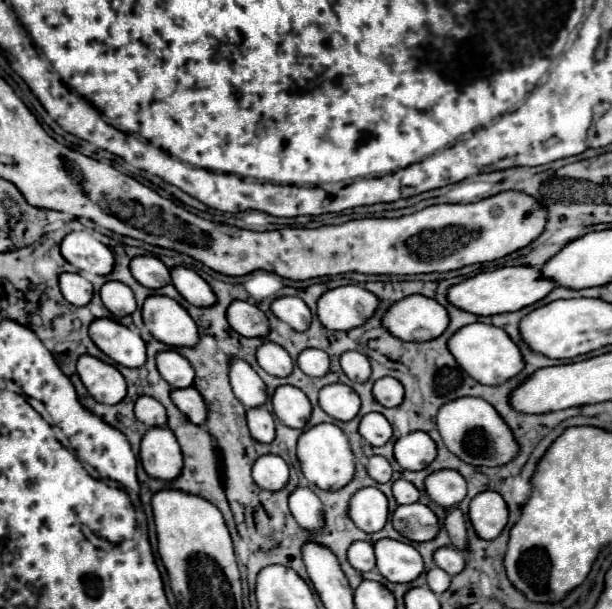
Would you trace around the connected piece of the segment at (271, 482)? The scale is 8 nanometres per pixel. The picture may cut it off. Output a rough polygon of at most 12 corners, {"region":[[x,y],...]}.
{"region":[[262,455],[252,467],[260,489],[280,491],[290,479],[282,457]]}

